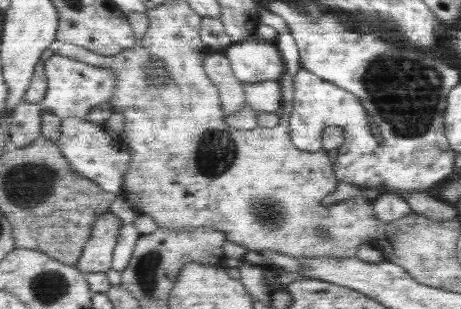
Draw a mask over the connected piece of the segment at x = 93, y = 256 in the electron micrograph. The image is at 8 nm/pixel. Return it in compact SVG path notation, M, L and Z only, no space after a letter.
M106 211L94 222L94 231L82 256L75 266L84 273L106 273L111 268L121 220L111 211Z

